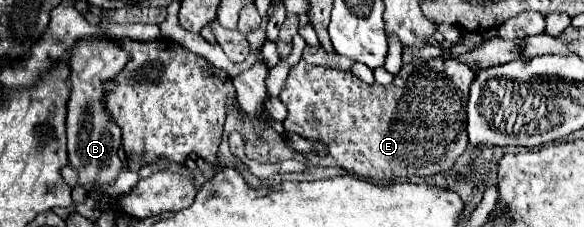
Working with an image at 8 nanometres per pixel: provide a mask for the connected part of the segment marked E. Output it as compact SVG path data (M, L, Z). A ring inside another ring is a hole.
M435 57L435 59L429 59L429 61L423 61L423 59L417 59L417 61L413 61L413 63L409 63L409 65L403 65L401 67L401 71L399 71L399 75L395 75L395 83L391 83L391 85L379 85L379 83L375 83L375 85L367 85L367 83L363 83L363 81L359 81L359 77L355 77L353 73L349 73L349 71L339 71L339 69L331 69L331 67L321 67L321 65L309 65L309 63L305 63L305 61L299 61L291 71L289 71L289 77L287 77L287 81L285 81L285 87L281 89L281 93L279 93L279 99L285 103L285 107L287 107L287 111L289 111L289 115L287 115L287 119L283 121L283 125L285 125L285 133L283 133L283 137L287 135L287 133L299 133L299 135L305 135L307 139L317 139L317 141L323 141L323 143L327 143L327 147L329 147L329 155L327 157L317 157L317 155L307 155L307 159L309 159L309 163L313 163L313 165L325 165L325 167L343 167L345 171L349 171L349 173L355 173L357 177L365 177L365 179L383 179L383 181L409 181L409 179L419 179L419 177L429 177L429 175L437 175L437 173L441 173L441 171L449 171L451 167L453 167L453 163L455 163L455 159L465 151L465 147L467 147L467 99L469 99L469 85L471 85L471 81L475 79L475 73L465 65L465 63L457 63L457 61L453 61L453 59L441 59L441 57Z

